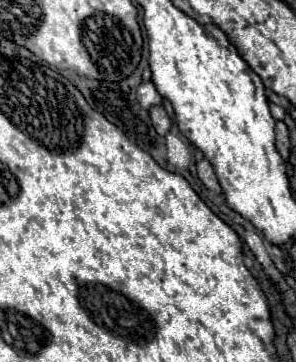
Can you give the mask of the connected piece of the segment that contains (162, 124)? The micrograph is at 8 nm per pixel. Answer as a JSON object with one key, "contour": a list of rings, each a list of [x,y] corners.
{"contour":[[[153,105],[153,107],[149,109],[149,115],[151,115],[151,121],[153,121],[155,131],[157,131],[159,135],[165,135],[165,133],[169,131],[169,127],[171,127],[171,119],[169,119],[167,111],[165,111],[161,105]]]}

